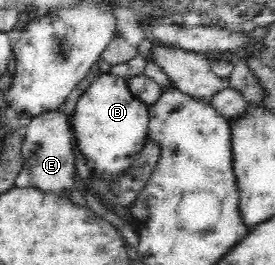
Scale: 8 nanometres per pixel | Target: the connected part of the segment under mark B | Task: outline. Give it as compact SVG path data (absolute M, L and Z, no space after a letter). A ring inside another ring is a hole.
M108 72L102 73L80 95L71 120L78 150L86 158L91 175L96 175L98 179L102 179L106 183L117 183L119 178L129 171L136 155L141 153L144 145L148 142L149 107L132 94L127 80L126 76L114 76Z

